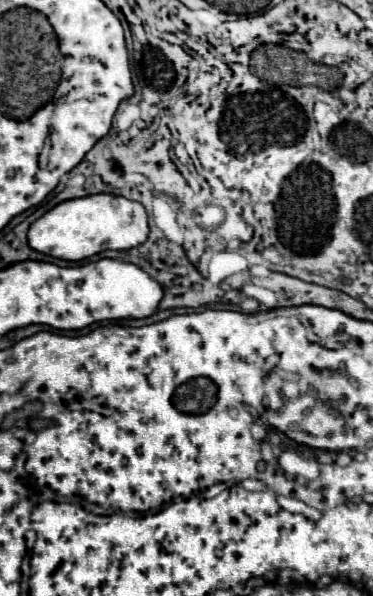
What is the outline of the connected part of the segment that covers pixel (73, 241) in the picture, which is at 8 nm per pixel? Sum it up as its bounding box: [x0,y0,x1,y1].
[28,194,148,262]

